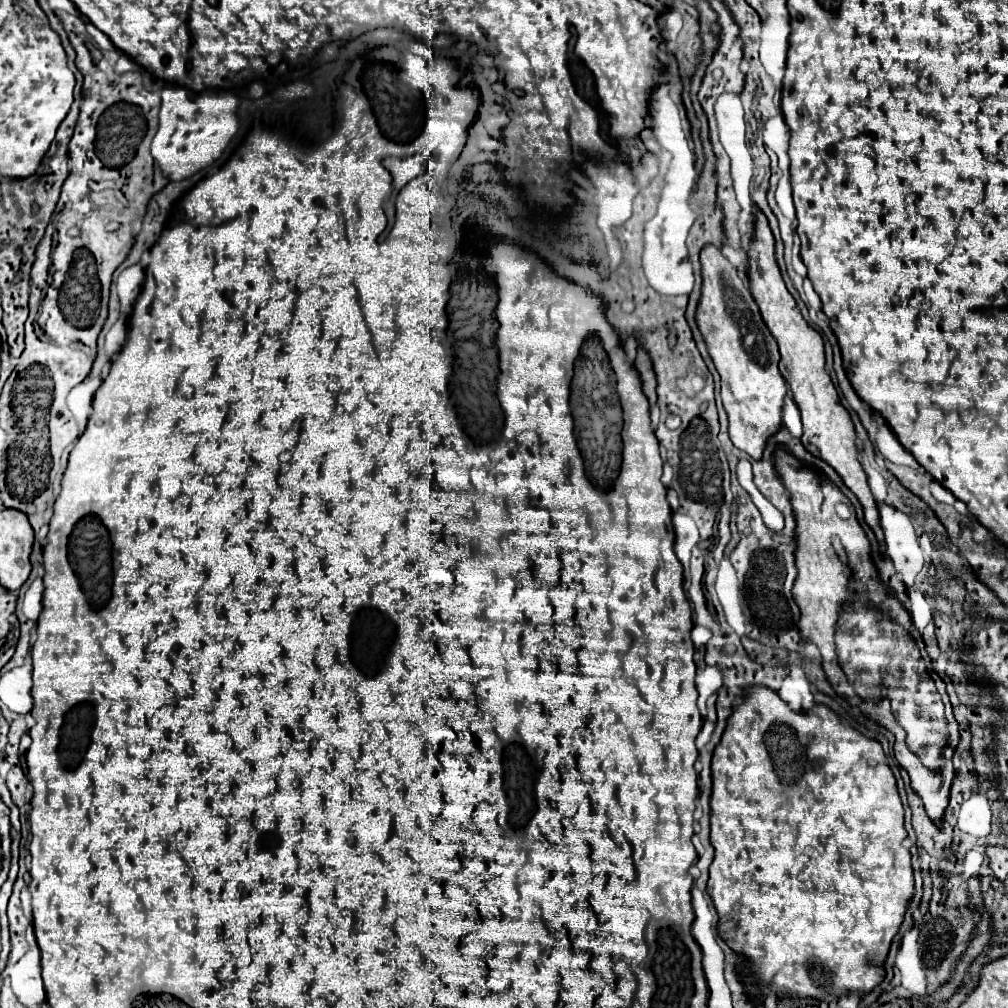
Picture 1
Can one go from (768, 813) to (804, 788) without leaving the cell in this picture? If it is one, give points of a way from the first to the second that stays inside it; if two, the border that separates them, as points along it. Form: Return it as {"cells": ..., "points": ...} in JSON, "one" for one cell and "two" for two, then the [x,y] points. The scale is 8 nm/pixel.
{"cells":"one","points":[[768,810]]}

